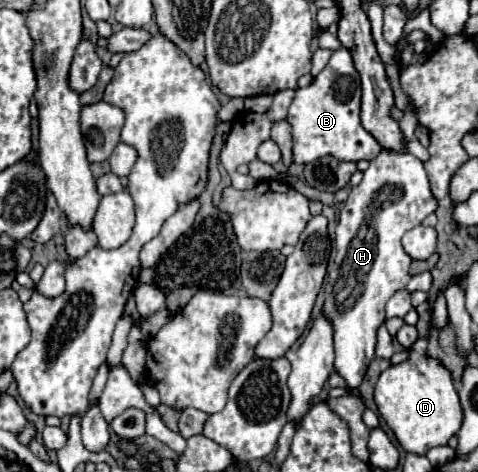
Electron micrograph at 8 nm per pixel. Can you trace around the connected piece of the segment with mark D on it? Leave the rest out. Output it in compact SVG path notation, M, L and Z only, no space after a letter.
M418 339L410 347L406 361L388 367L380 375L374 391L378 411L400 445L408 453L418 455L426 455L432 447L446 445L462 425L462 407L452 383L452 373L438 359L426 355L426 343L426 339Z

